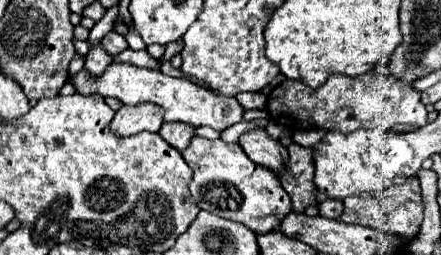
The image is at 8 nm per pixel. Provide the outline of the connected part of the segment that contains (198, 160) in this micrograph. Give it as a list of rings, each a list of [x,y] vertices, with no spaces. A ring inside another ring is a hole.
[[[194,136],[190,146],[182,150],[182,156],[194,170],[190,192],[202,210],[242,222],[256,234],[274,232],[292,212],[290,196],[286,194],[286,190],[282,190],[278,176],[274,176],[266,168],[254,166],[254,162],[246,158],[246,152],[240,148],[240,144],[226,144],[220,138],[208,140]]]

